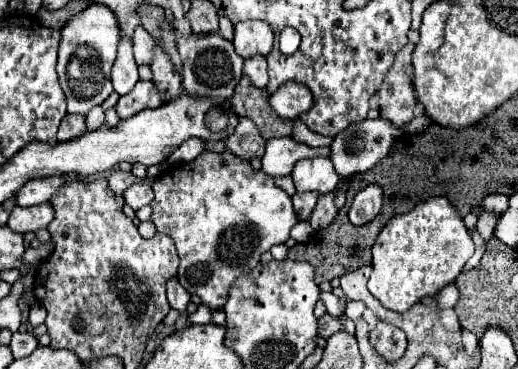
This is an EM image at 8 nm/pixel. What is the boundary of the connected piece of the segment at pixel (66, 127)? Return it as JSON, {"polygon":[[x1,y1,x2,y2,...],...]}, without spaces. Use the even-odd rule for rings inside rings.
{"polygon":[[66,114,58,130,58,140,72,140,72,136,80,136,80,132,86,132,86,116]]}

